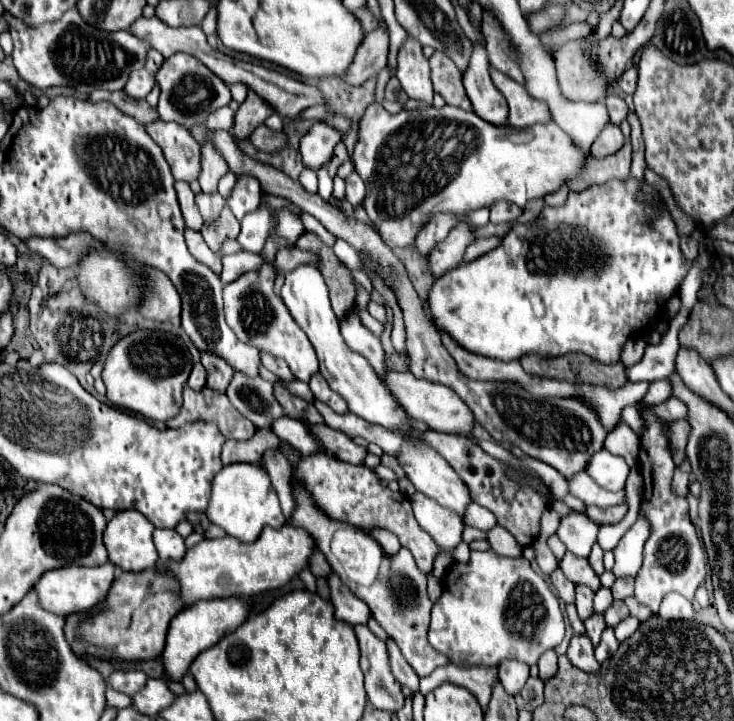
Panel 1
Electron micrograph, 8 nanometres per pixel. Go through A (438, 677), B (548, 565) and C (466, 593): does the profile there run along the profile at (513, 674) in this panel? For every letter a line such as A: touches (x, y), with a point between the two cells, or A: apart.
A: touches (498, 673)
B: apart
C: touches (516, 660)

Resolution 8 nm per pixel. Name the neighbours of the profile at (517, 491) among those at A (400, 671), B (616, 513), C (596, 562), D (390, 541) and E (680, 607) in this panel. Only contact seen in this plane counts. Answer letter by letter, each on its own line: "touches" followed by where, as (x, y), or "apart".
A: apart
B: apart
C: apart
D: apart
E: apart

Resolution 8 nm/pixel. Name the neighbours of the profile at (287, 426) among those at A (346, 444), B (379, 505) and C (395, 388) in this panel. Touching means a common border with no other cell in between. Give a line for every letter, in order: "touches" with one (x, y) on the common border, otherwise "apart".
A: touches (317, 440)
B: touches (316, 452)
C: apart

